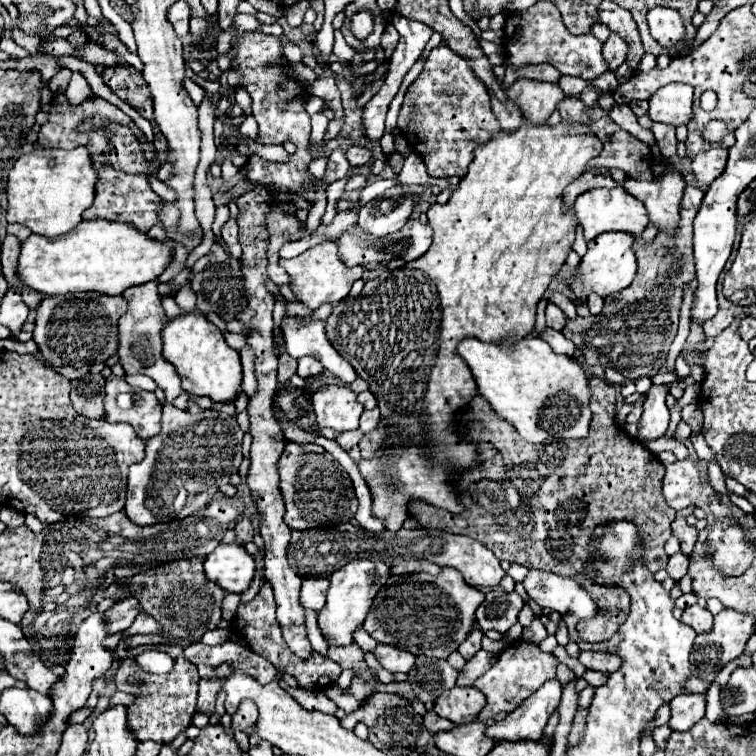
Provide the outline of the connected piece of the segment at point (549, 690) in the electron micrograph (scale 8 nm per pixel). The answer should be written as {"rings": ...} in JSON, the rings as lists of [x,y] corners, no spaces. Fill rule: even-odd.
{"rings":[[[558,679],[546,681],[534,691],[518,709],[506,715],[506,719],[486,729],[494,741],[540,741],[548,717],[558,709],[562,699],[562,685]]]}

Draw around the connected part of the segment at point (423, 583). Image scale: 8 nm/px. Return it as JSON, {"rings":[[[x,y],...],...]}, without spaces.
{"rings":[[[444,567],[436,577],[428,573],[390,575],[374,597],[364,629],[378,643],[400,647],[412,655],[446,659],[474,627],[474,611],[482,599],[484,593],[470,587],[454,567]]]}

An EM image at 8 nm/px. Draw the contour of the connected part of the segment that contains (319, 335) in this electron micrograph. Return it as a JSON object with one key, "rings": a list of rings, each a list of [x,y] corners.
{"rings":[[[284,315],[278,327],[284,333],[286,351],[294,359],[300,359],[304,355],[312,355],[312,357],[318,357],[322,361],[326,371],[340,377],[342,381],[352,383],[356,379],[354,367],[332,347],[330,339],[326,335],[324,321],[302,323],[300,317]]]}

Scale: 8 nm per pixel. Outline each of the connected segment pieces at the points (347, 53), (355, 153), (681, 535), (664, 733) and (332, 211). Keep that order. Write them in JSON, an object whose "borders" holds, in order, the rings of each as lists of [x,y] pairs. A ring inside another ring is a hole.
{"borders":[[[[341,30],[334,31],[334,45],[332,53],[336,55],[336,59],[340,59],[340,61],[350,61],[354,55],[356,55],[356,49],[354,47],[350,47],[348,43],[346,43],[346,39],[344,39],[344,35],[342,35]]],[[[352,145],[346,151],[346,159],[350,161],[352,167],[358,167],[358,165],[364,165],[364,163],[368,163],[372,159],[372,151],[366,145]]],[[[676,517],[674,523],[672,523],[672,533],[680,539],[682,553],[690,555],[692,553],[692,547],[696,545],[696,539],[698,539],[698,529],[696,527],[690,527],[684,517]]],[[[668,725],[656,727],[656,729],[654,729],[654,741],[656,741],[656,747],[664,749],[664,747],[666,747],[666,743],[668,743],[668,737],[670,737],[670,733],[672,733],[672,729],[670,729]]],[[[346,176],[343,179],[333,182],[328,187],[326,194],[327,194],[327,206],[326,211],[322,217],[322,223],[324,225],[329,225],[335,215],[337,214],[337,202],[341,198],[344,188],[347,182],[350,180],[351,176]]]]}

